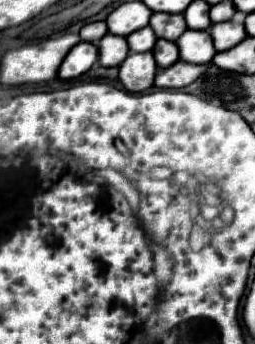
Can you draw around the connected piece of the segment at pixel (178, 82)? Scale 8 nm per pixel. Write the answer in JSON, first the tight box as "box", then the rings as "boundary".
{"box":[156,62,212,88],"boundary":[[[176,62],[168,68],[160,68],[156,74],[156,86],[158,88],[184,88],[188,84],[192,84],[196,78],[200,78],[200,74],[204,74],[208,70],[208,66],[212,66],[212,62],[204,64],[204,66],[192,66],[188,62]]]}

